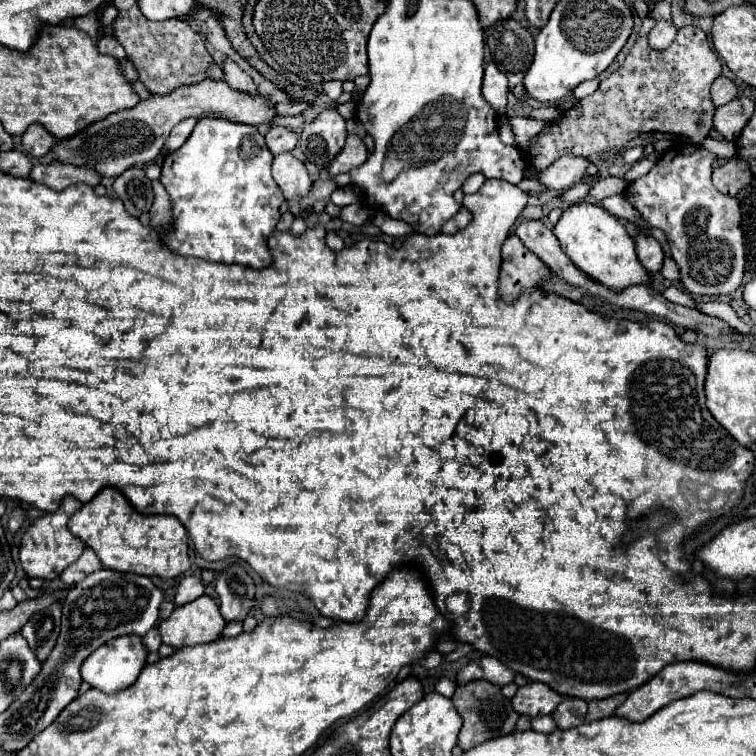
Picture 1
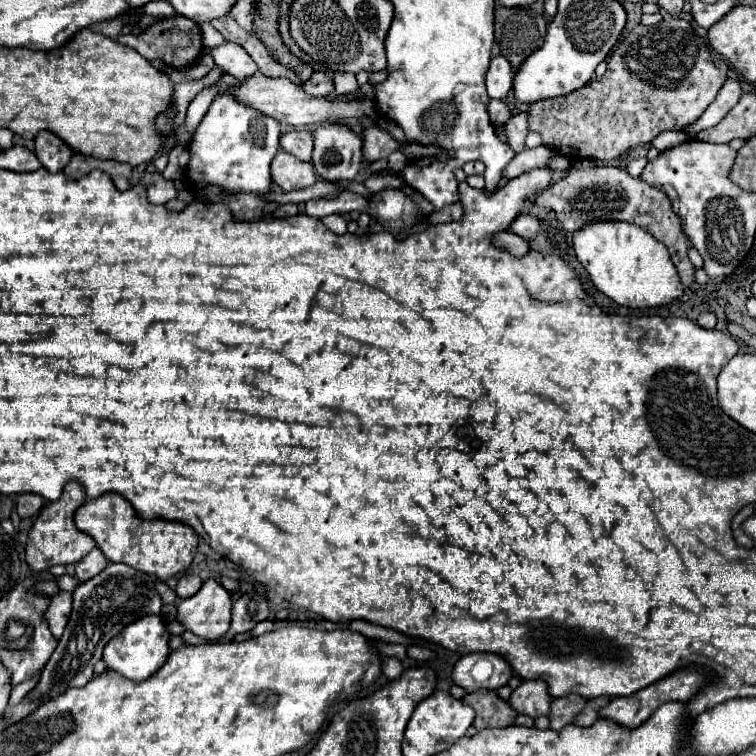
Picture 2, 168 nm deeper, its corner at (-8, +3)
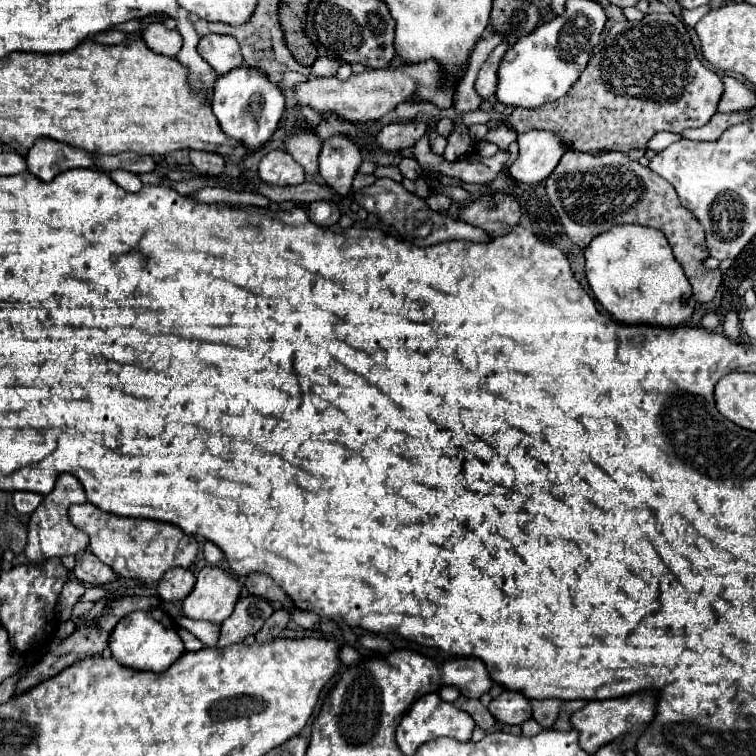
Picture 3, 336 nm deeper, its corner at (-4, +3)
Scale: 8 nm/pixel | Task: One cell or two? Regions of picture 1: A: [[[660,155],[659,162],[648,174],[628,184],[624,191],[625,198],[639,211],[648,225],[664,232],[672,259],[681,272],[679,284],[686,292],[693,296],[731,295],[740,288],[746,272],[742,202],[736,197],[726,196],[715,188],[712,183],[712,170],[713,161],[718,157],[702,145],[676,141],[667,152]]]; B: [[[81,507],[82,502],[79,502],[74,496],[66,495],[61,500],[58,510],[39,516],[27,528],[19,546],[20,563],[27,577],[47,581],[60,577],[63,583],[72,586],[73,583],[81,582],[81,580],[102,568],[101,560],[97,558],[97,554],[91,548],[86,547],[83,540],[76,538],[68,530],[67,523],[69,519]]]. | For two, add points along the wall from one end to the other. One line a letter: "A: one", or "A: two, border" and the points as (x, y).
A: one
B: two, border (85, 546), (82, 552), (60, 576)

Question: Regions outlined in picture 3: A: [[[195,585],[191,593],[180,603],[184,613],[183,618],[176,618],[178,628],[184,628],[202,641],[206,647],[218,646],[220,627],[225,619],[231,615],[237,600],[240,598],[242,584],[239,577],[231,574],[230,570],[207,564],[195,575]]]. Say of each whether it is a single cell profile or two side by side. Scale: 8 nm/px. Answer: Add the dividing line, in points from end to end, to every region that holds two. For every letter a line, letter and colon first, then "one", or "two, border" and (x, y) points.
A: two, border (183, 616), (219, 622), (221, 624)

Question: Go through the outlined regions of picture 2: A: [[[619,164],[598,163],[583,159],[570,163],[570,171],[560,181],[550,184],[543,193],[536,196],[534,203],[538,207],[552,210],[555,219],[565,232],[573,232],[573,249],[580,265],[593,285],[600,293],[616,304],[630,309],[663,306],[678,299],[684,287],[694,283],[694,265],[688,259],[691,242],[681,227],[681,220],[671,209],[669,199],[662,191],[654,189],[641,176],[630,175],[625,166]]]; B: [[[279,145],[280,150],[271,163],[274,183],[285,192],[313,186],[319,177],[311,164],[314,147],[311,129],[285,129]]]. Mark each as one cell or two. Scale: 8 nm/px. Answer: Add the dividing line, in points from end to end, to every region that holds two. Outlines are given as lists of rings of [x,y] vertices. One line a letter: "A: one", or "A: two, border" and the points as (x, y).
A: two, border (573, 232), (594, 220), (623, 220), (634, 223), (666, 249), (684, 286)
B: two, border (280, 150), (285, 150), (302, 160), (310, 162)

